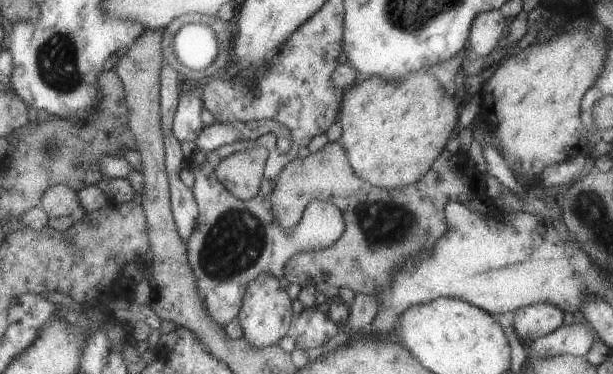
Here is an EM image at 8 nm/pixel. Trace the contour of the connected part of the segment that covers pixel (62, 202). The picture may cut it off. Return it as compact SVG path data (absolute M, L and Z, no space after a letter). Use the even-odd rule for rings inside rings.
M57 184L51 187L43 197L42 207L49 217L73 216L82 209L81 197L74 187L65 184Z

